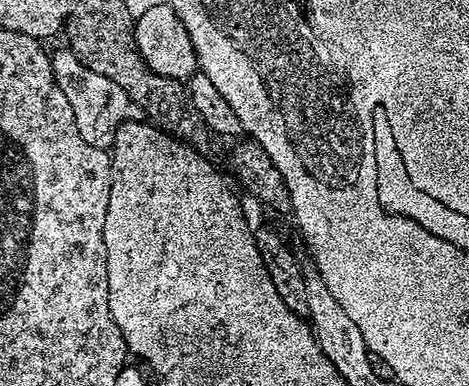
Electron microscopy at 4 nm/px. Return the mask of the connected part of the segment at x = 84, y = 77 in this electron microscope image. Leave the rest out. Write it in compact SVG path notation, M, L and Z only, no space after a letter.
M61 48L56 55L51 55L50 61L52 75L56 78L62 96L66 96L66 104L70 104L70 112L74 112L74 120L82 140L102 148L104 130L114 130L131 115L128 113L133 113L134 107L128 98L128 91L114 84L114 80L106 80L106 76L86 68L70 49Z

